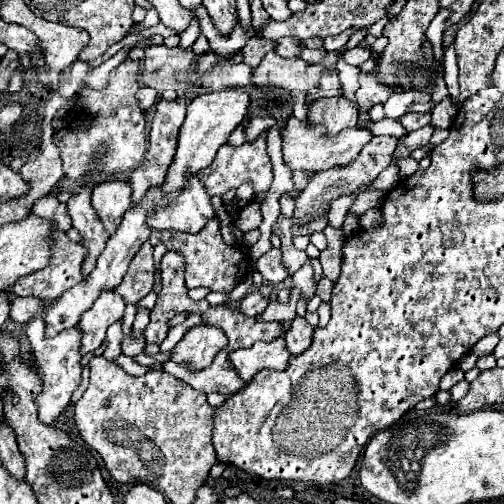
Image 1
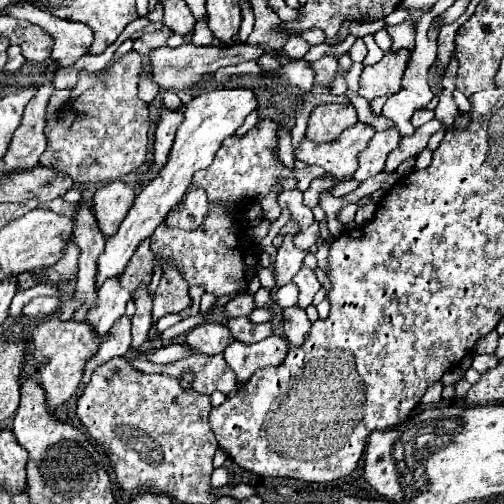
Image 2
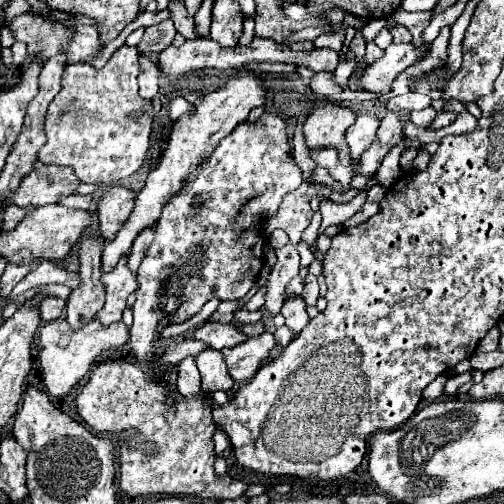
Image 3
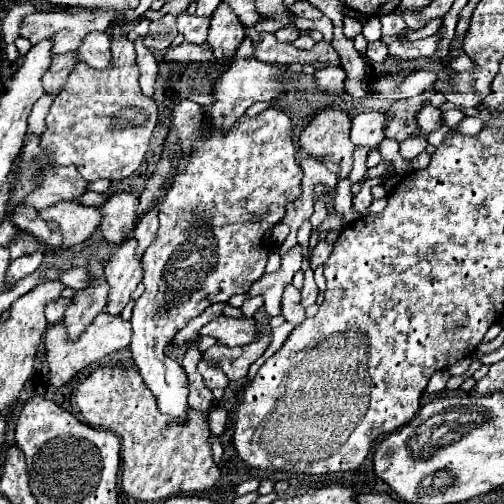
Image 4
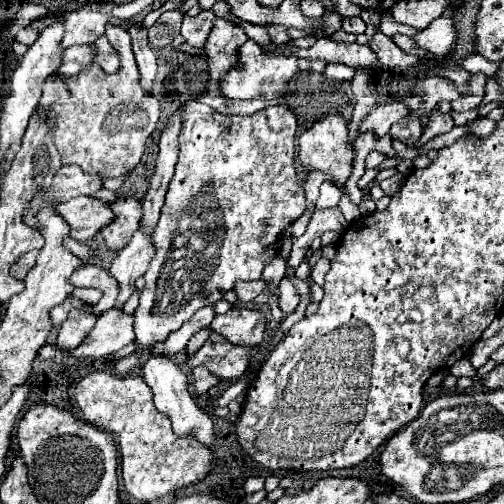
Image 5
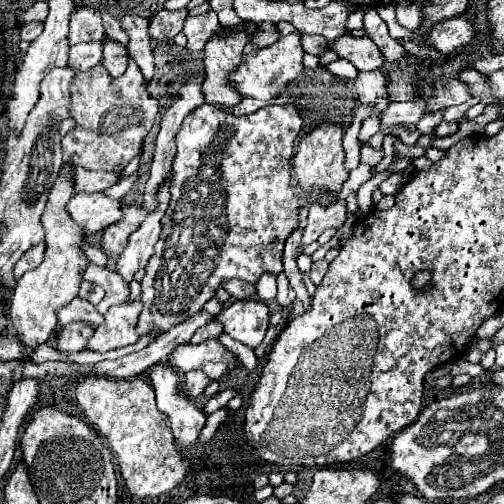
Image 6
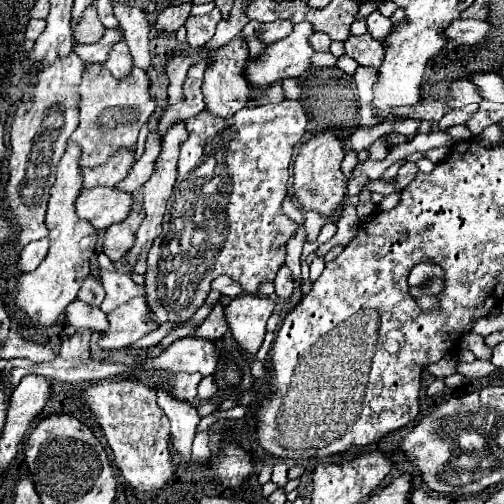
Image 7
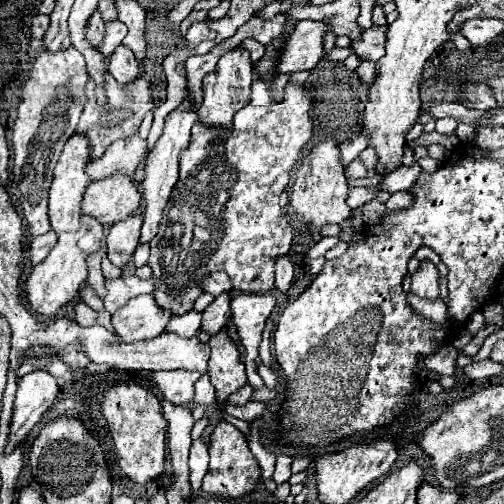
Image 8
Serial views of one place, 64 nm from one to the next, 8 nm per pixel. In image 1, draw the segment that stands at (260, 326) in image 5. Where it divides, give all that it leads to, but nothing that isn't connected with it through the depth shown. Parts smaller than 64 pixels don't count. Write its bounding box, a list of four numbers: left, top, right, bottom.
[170,324,228,372]

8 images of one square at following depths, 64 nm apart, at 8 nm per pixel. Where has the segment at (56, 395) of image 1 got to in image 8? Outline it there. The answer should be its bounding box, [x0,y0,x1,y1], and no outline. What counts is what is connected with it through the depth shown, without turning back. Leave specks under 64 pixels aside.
[112,294,172,342]

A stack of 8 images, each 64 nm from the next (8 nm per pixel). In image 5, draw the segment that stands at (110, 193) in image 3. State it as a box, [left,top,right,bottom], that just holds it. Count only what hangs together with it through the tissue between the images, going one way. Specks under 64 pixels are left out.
[100,196,142,250]

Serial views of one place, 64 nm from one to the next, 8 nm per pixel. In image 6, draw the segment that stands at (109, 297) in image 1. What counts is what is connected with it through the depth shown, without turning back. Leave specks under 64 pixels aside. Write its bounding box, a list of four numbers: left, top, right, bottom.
[116,178,170,284]

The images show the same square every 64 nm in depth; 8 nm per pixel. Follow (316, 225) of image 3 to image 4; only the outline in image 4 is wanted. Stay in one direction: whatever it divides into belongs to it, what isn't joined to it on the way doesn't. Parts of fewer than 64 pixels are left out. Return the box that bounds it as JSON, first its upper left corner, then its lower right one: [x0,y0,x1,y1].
[310,198,326,230]

